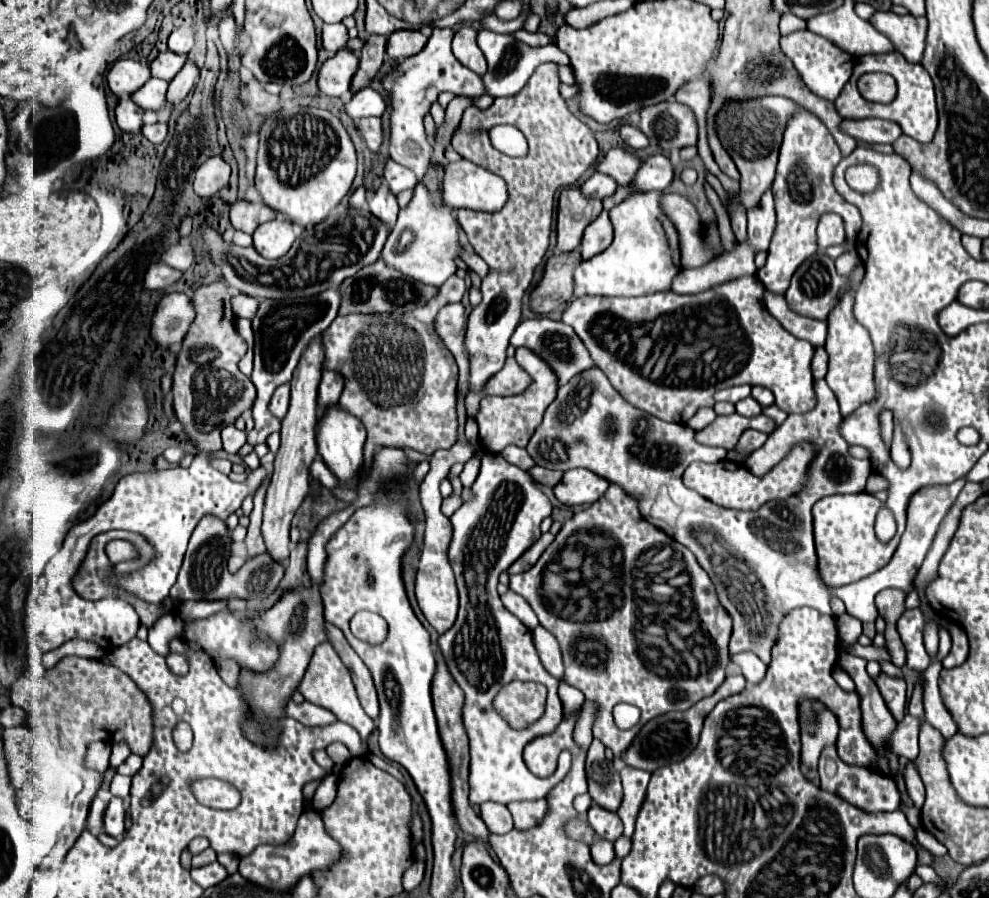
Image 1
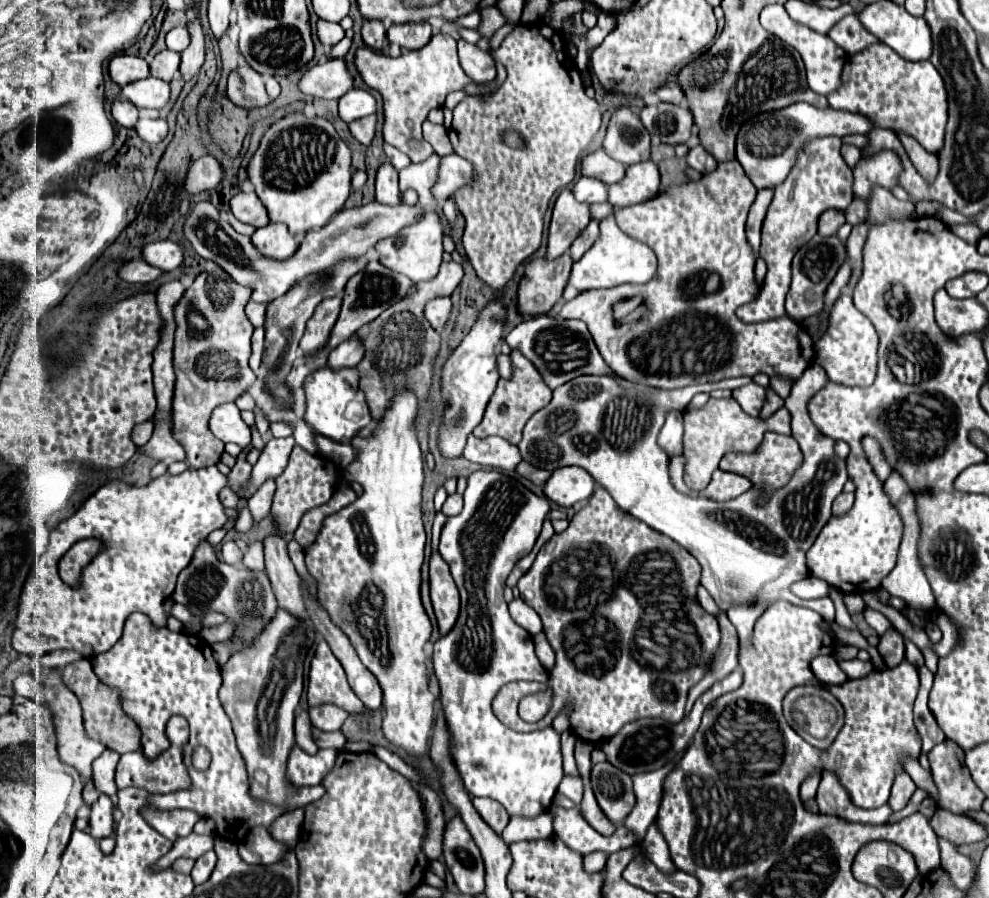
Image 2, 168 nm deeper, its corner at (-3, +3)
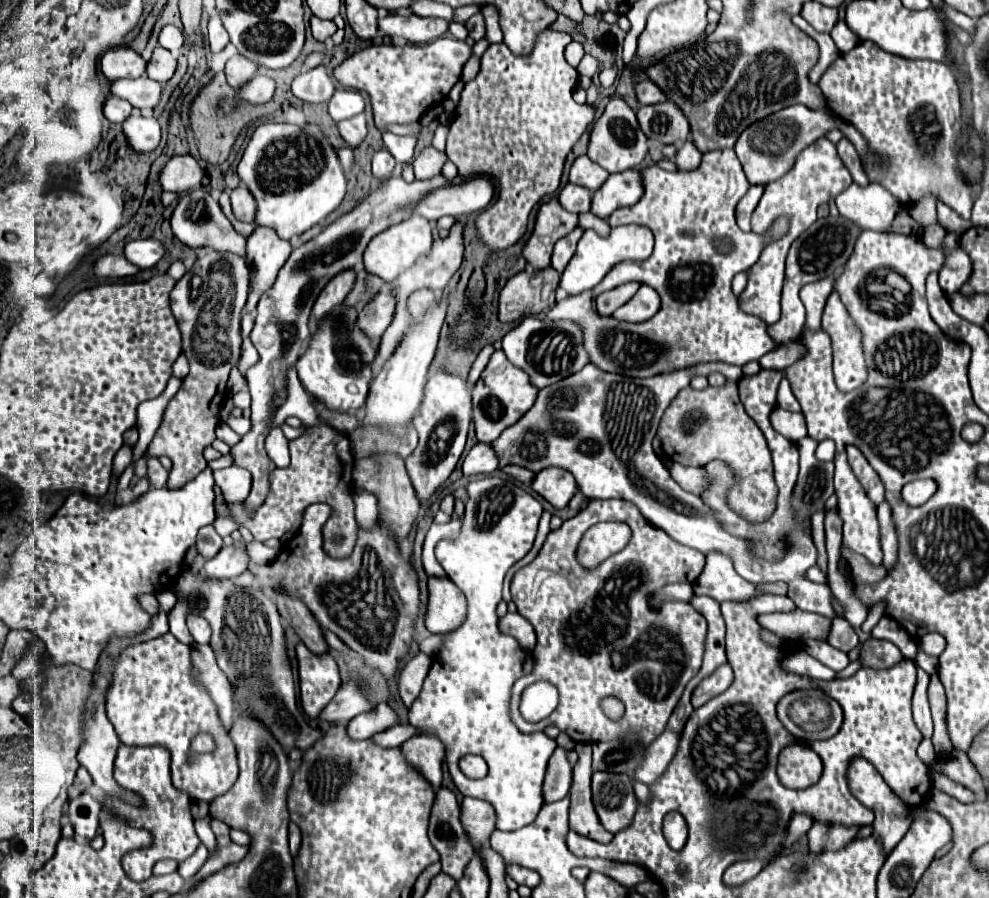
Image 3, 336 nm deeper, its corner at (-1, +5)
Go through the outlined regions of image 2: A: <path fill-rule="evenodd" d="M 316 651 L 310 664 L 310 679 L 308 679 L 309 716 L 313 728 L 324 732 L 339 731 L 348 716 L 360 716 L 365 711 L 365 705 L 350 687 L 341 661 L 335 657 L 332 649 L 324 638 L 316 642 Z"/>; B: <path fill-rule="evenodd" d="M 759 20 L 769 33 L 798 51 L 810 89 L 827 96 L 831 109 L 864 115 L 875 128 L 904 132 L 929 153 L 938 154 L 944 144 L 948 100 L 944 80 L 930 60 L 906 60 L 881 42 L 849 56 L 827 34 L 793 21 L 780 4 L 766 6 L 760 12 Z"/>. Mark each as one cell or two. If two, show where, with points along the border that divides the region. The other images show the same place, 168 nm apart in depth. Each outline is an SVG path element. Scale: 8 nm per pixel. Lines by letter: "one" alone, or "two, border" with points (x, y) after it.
A: two, border (310, 706), (333, 703), (348, 715)
B: two, border (849, 56), (843, 64), (841, 84), (836, 90), (826, 95)

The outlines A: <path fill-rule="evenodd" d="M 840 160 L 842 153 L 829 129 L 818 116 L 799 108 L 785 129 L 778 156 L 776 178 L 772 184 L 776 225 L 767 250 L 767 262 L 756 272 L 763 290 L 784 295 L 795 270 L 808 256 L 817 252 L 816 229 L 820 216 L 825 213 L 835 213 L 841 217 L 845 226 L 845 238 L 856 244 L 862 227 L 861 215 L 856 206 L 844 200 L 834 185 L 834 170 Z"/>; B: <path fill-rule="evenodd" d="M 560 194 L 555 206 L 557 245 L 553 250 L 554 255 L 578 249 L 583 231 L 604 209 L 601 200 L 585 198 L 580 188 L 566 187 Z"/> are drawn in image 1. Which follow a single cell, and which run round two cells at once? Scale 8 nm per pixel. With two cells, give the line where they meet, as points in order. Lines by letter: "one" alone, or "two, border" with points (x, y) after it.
A: one
B: one

